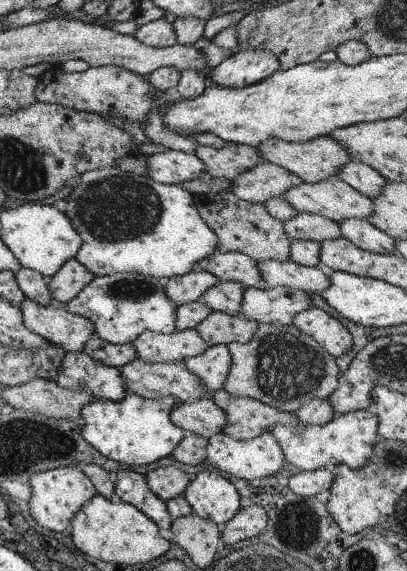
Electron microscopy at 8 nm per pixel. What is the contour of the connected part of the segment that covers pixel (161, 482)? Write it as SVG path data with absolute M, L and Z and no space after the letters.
M175 466L160 467L146 474L147 484L161 500L178 497L190 483L189 475Z

